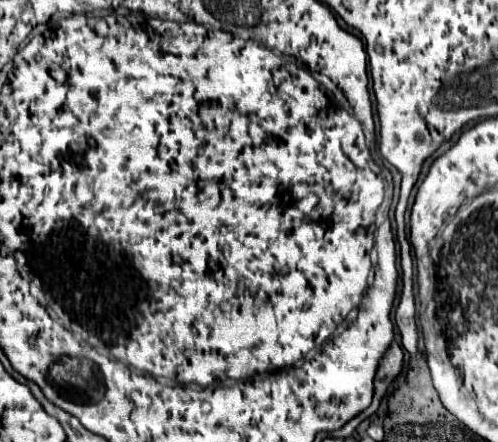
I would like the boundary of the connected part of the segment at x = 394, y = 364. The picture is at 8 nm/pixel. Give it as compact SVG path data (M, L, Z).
M394 341L394 343L388 347L386 355L382 357L382 365L378 367L378 377L374 377L374 399L372 399L372 403L370 403L370 413L374 413L374 411L378 409L380 399L382 399L382 395L386 393L388 383L400 373L400 369L402 369L402 349L400 349L400 345Z

